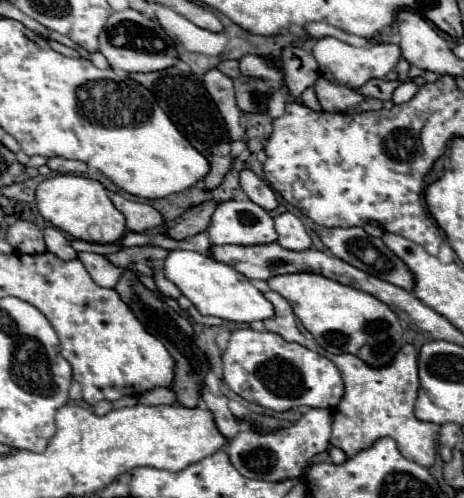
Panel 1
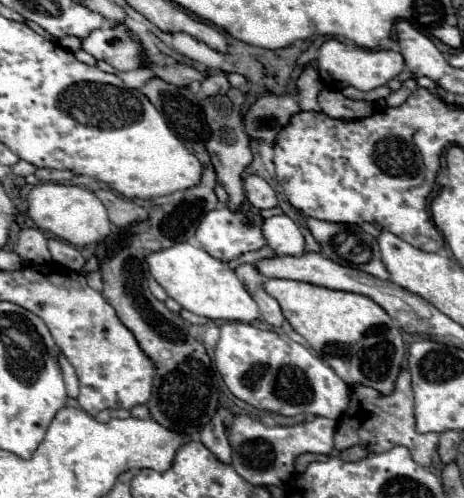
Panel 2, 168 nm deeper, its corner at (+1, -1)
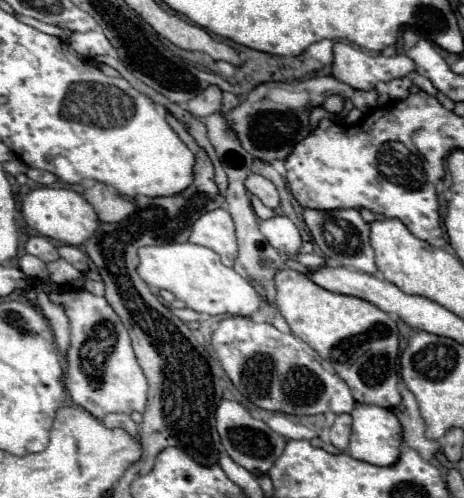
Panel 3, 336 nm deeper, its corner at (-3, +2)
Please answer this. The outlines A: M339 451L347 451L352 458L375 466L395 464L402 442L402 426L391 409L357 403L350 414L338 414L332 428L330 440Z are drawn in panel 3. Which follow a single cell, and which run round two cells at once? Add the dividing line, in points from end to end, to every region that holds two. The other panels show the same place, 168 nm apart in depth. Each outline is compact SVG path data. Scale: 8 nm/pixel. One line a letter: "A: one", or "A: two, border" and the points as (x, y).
A: two, border (350, 414), (351, 432), (347, 450)

